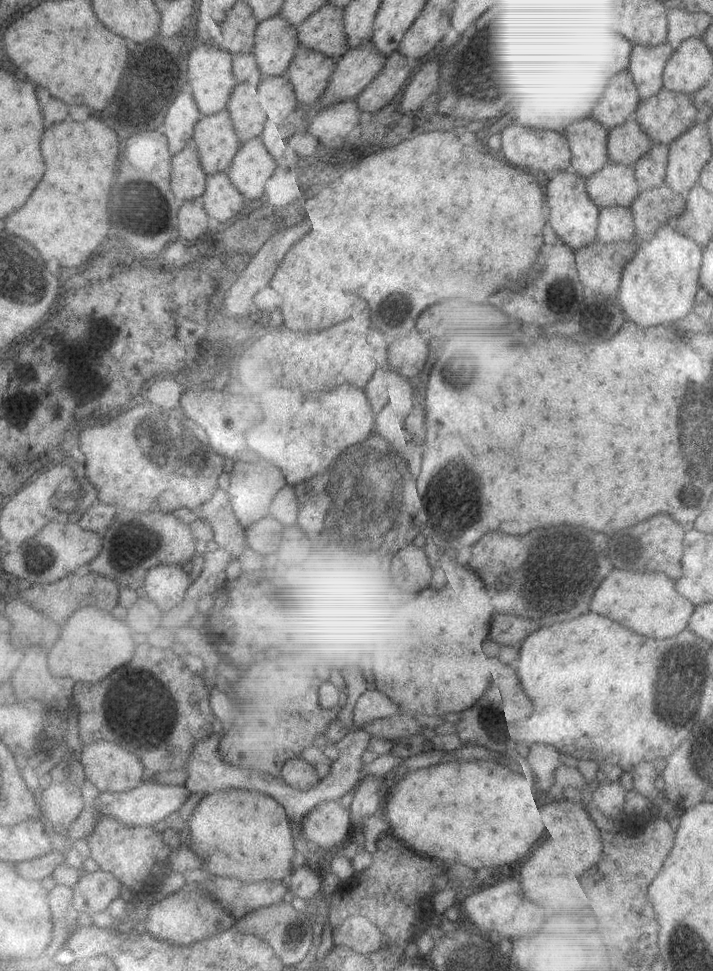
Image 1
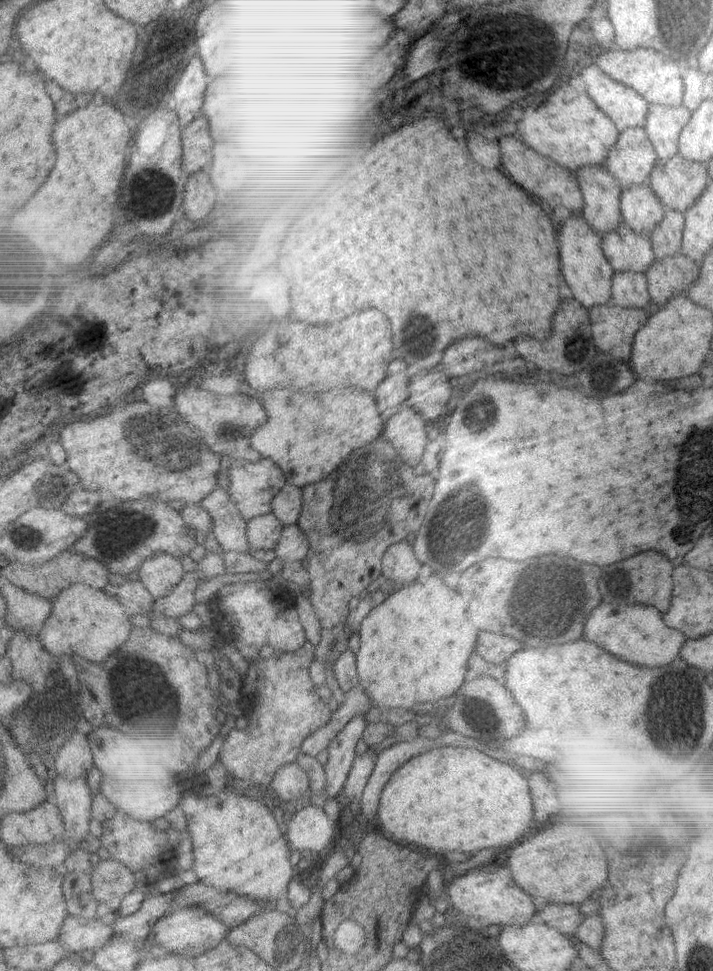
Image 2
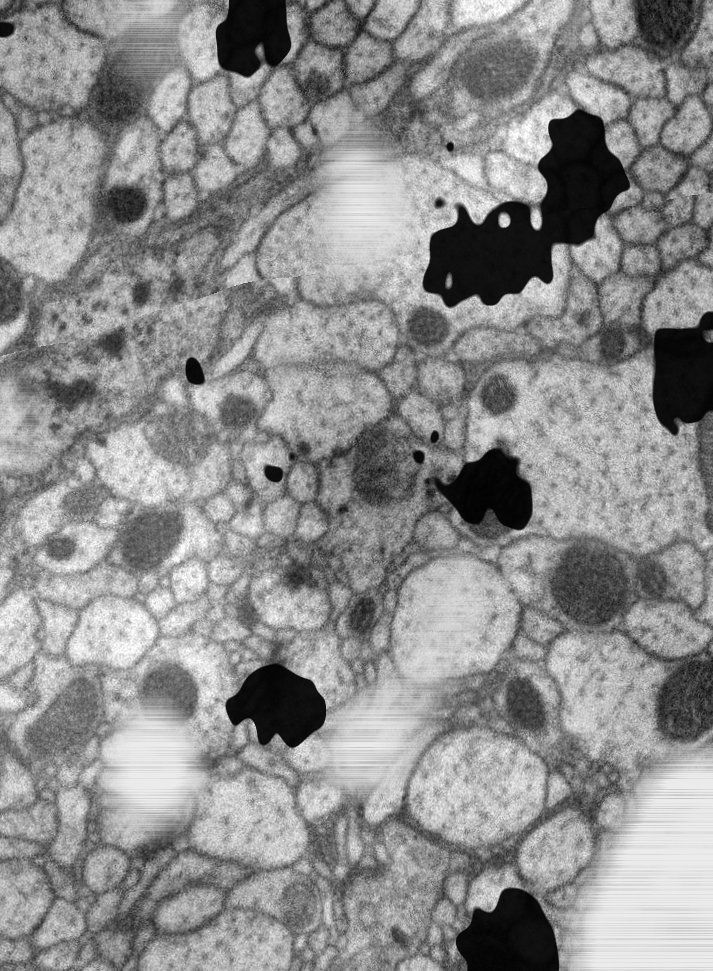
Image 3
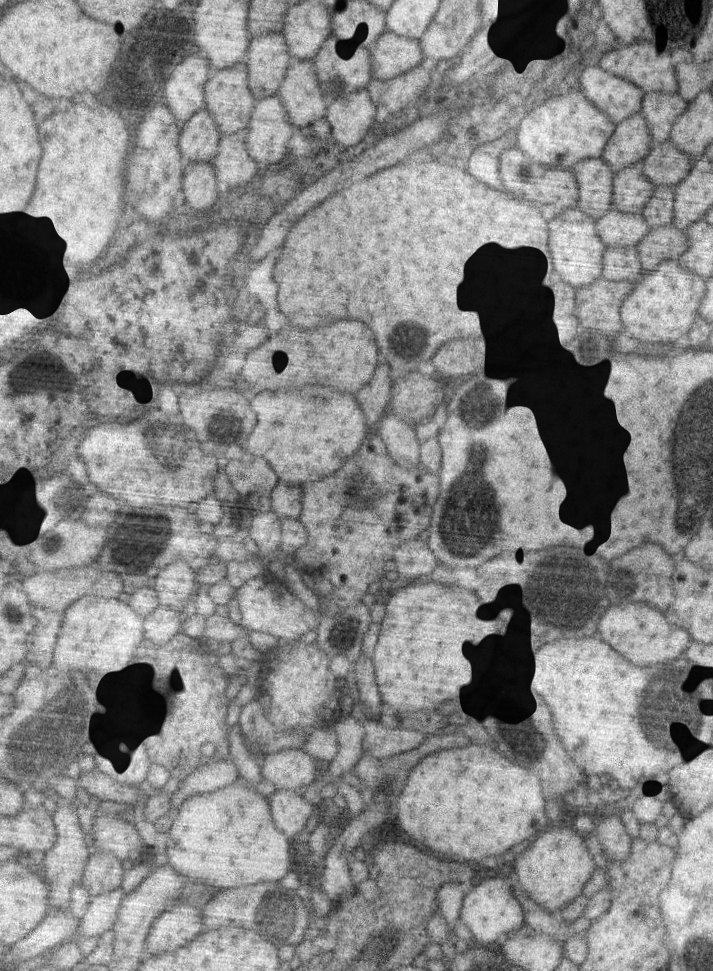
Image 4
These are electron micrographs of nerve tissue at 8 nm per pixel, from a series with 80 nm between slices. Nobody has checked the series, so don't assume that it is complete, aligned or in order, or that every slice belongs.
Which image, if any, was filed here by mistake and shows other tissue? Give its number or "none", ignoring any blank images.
none

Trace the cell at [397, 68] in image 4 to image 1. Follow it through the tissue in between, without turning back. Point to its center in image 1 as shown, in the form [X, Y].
[356, 70]

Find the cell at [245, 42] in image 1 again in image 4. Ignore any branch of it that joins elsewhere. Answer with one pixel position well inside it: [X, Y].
[268, 14]

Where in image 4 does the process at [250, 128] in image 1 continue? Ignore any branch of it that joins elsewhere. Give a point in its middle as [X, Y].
[268, 60]

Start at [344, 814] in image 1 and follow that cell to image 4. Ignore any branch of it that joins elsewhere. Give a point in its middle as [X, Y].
[291, 812]

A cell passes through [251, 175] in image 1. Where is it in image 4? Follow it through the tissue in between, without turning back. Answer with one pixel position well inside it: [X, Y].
[267, 140]

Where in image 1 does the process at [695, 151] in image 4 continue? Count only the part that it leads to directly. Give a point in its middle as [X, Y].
[693, 63]

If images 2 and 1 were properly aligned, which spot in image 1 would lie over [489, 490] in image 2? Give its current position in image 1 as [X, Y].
[482, 454]

